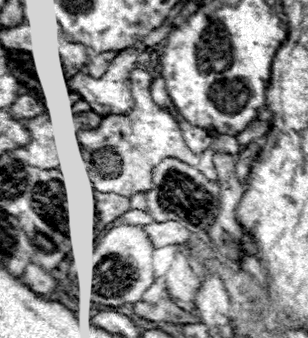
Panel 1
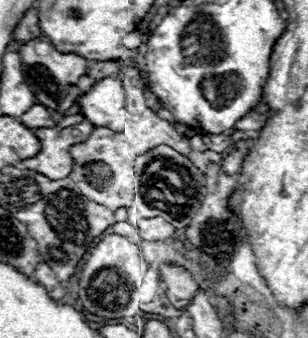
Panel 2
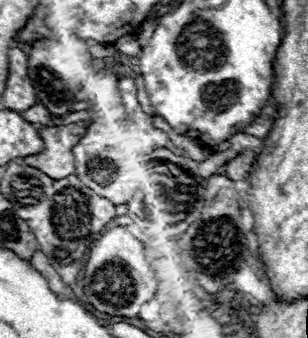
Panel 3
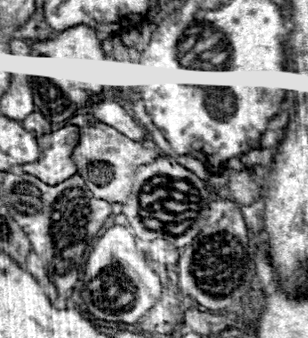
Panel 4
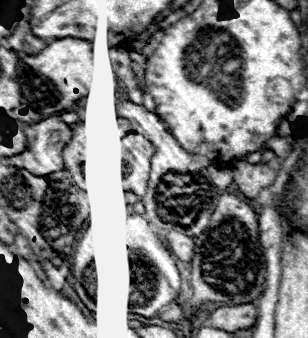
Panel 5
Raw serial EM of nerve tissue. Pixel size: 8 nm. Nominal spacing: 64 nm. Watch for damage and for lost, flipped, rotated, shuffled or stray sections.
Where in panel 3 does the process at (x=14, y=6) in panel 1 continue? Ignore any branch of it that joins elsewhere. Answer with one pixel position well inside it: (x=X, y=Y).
(x=37, y=30)

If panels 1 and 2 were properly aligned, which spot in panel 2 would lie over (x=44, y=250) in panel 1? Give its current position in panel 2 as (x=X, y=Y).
(x=55, y=259)

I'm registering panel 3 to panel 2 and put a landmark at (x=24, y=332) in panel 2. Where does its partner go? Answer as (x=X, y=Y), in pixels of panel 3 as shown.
(x=25, y=327)

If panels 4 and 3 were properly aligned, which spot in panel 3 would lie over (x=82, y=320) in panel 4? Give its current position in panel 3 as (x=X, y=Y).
(x=85, y=314)

